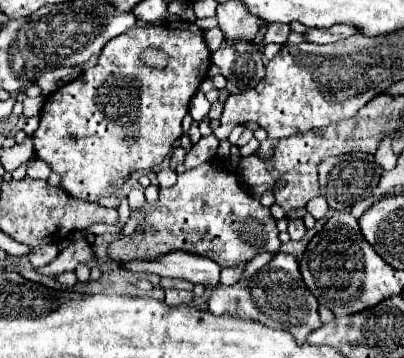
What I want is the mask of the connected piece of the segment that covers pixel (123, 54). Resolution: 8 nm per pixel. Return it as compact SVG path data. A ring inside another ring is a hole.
M170 21L160 27L128 29L128 33L108 41L92 69L86 69L46 97L40 113L40 127L32 137L38 159L46 161L50 169L60 175L58 187L74 199L98 203L104 197L116 195L118 189L114 189L112 183L126 181L132 171L152 171L170 155L174 141L182 135L182 119L188 113L188 103L206 79L208 67L210 51L202 31L194 23ZM146 47L160 47L170 55L164 71L152 69L140 61L140 53Z

